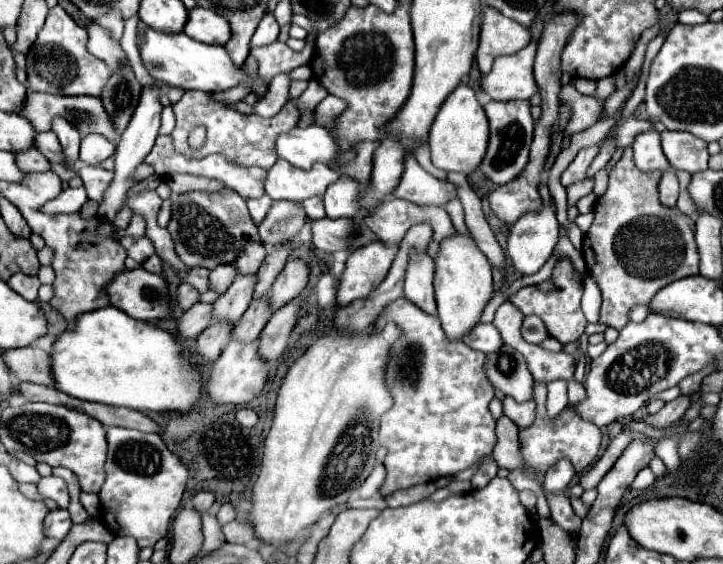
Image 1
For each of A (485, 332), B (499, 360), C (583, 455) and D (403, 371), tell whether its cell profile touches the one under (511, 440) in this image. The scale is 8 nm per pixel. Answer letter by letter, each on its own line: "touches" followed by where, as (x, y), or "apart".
A: apart
B: apart
C: touches (519, 452)
D: touches (495, 437)

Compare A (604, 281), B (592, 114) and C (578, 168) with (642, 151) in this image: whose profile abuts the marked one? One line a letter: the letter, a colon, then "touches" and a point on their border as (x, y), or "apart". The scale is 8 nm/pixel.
A: touches (639, 167)
B: apart
C: apart

